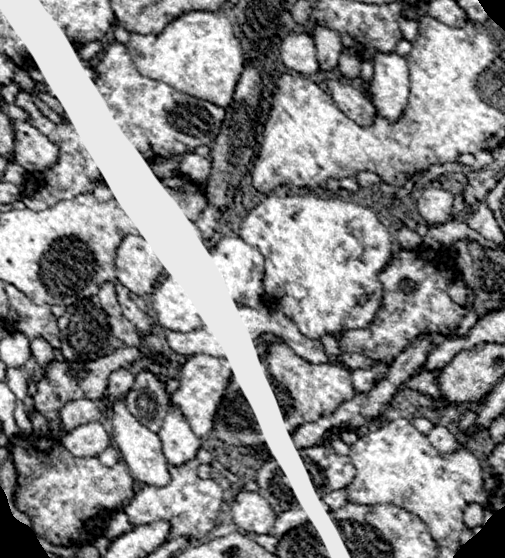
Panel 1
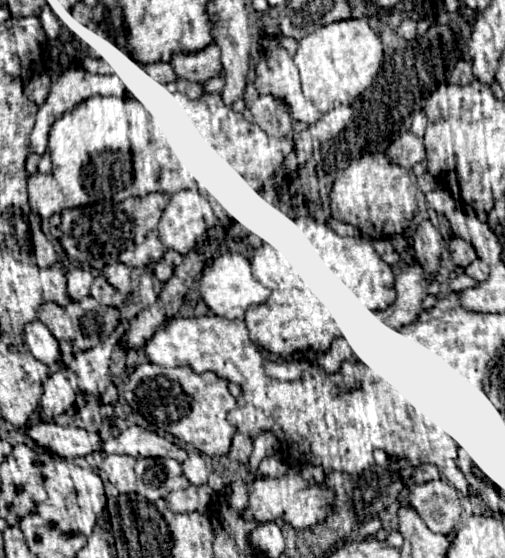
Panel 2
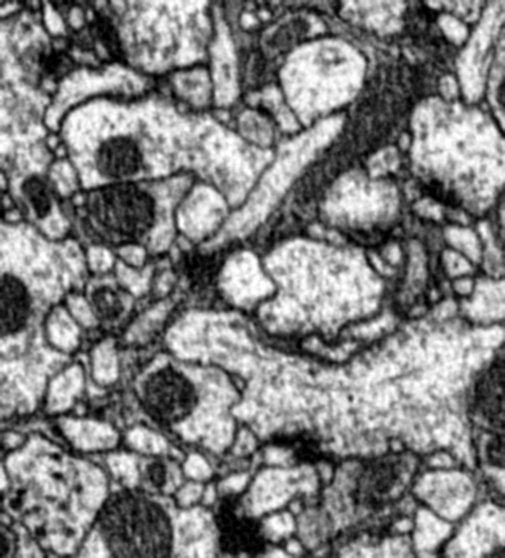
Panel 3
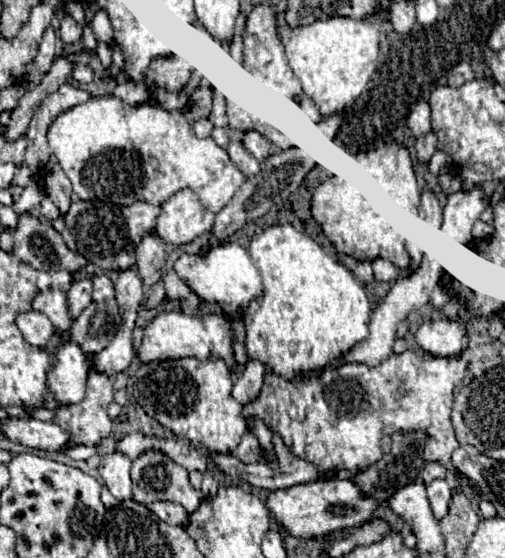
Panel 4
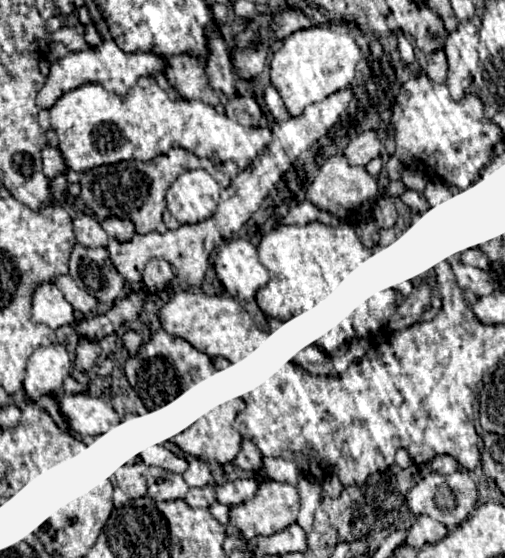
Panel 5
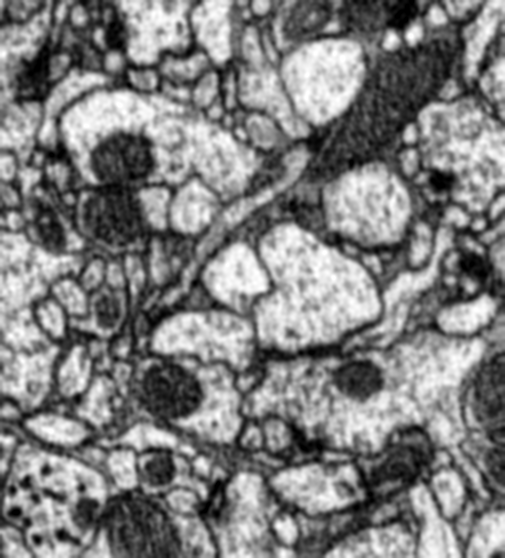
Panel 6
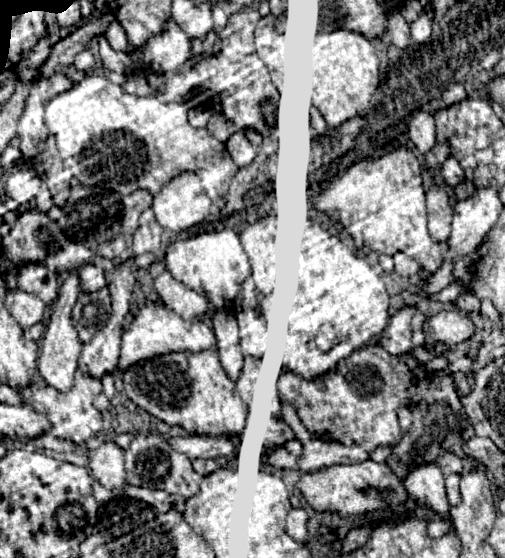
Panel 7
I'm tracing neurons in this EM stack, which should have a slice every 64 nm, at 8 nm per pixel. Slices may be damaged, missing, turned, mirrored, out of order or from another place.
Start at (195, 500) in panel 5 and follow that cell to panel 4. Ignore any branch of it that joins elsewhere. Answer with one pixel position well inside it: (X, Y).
(173, 514)

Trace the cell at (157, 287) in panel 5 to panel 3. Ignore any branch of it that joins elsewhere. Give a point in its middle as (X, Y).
(166, 281)

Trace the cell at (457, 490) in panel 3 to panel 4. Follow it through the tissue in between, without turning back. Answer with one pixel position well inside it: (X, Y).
(440, 491)

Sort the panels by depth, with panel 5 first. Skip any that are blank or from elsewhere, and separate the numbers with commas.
5, 3, 2, 6, 4, 7, 1

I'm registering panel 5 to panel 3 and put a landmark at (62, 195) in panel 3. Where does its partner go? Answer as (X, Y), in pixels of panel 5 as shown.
(51, 175)

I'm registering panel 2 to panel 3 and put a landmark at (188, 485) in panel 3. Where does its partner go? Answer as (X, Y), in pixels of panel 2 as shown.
(186, 487)

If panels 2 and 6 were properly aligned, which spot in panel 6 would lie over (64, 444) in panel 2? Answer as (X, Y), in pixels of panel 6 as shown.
(72, 436)

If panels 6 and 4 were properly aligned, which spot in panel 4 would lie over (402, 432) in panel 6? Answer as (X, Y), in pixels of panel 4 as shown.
(392, 447)

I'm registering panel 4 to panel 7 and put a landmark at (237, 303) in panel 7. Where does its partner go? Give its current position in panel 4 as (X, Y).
(243, 308)

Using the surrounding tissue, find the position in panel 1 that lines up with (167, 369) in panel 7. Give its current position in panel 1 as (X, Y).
(239, 402)

